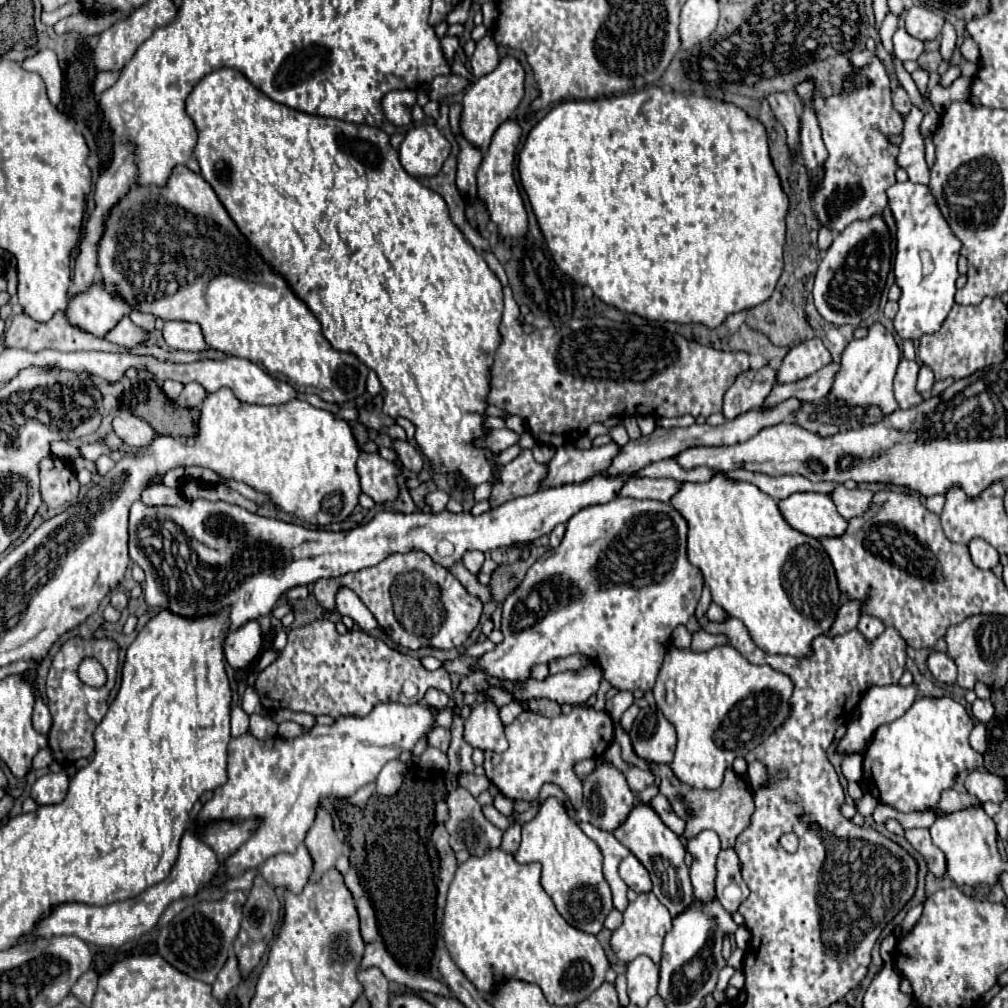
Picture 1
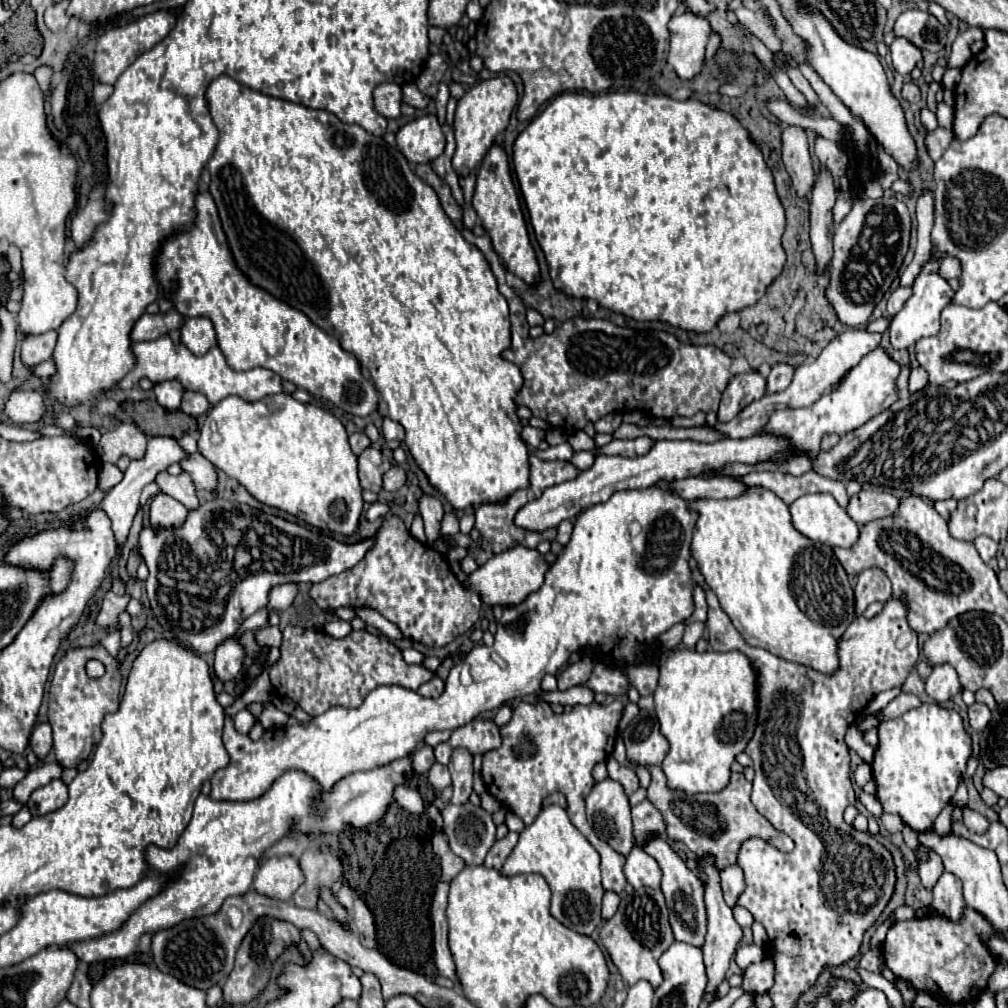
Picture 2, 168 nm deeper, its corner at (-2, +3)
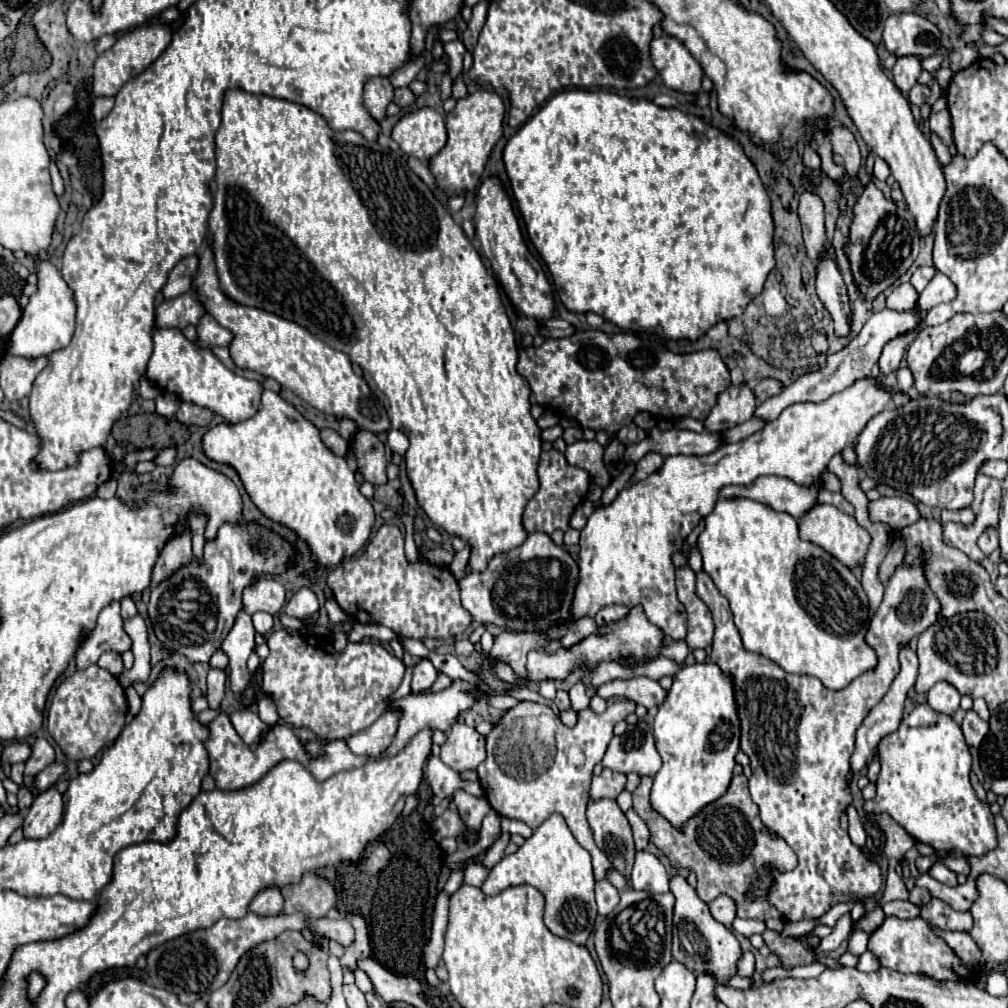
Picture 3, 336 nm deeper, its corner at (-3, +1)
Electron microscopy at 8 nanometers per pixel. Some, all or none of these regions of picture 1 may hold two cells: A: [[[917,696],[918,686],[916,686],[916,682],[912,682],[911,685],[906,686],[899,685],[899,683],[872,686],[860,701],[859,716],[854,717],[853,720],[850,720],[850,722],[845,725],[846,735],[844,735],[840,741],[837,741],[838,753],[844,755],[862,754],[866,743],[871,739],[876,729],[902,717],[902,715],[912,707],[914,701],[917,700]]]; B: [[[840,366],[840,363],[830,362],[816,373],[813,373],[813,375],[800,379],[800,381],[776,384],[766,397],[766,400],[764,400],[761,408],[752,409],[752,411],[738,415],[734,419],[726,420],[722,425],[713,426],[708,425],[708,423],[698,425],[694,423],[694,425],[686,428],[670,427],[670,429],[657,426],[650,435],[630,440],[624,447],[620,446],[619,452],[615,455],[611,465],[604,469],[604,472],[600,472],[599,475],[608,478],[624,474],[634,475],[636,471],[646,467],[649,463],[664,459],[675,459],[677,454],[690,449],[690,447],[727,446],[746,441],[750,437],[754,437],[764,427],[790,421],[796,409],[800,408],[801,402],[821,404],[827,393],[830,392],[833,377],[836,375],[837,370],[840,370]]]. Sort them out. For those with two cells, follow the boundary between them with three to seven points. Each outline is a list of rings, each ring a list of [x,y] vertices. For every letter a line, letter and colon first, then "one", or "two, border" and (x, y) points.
A: one
B: two, border (801, 401), (798, 398), (791, 397), (776, 406), (761, 408)

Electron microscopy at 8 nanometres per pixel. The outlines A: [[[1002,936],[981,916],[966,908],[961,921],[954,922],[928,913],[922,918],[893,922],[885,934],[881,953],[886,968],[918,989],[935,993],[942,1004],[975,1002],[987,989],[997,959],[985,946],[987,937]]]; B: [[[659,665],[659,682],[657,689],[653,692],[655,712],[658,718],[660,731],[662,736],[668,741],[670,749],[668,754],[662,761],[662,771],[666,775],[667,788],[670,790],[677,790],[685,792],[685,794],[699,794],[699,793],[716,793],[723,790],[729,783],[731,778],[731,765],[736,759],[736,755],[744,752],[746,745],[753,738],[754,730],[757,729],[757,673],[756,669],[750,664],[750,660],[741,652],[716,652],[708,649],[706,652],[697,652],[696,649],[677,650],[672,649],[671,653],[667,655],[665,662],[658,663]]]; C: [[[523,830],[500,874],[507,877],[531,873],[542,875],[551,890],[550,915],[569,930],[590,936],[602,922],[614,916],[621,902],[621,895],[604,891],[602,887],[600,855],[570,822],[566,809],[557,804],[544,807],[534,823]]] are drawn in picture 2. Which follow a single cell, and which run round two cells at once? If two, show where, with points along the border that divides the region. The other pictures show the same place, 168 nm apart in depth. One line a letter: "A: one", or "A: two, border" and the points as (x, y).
A: one
B: one
C: two, border (605, 891), (601, 895), (600, 903), (600, 918), (602, 921)

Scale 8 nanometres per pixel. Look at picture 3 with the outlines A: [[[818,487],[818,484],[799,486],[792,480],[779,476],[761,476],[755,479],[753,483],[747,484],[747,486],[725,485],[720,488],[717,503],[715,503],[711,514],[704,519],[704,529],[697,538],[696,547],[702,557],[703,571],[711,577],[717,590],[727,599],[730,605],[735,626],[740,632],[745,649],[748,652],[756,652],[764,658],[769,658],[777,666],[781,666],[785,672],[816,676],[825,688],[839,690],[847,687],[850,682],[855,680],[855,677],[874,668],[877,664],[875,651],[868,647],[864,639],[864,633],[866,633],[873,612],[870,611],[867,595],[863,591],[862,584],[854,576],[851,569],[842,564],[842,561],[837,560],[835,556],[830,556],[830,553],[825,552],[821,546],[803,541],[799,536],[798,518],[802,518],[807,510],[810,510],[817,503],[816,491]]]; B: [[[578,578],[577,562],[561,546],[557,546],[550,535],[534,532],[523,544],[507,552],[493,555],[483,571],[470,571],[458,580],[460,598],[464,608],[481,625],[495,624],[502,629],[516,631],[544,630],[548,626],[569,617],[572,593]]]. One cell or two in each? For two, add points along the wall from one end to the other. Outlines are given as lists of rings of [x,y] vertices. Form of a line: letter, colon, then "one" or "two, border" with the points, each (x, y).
A: two, border (718, 499), (721, 497), (746, 497), (777, 511), (784, 511), (797, 519)
B: one

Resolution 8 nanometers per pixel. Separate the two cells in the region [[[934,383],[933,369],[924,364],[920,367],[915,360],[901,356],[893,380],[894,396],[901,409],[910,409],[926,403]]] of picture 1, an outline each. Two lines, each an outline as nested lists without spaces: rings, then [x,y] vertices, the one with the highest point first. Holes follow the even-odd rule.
[[[901,356],[896,376],[893,380],[893,392],[901,409],[910,409],[913,406],[921,406],[927,399],[917,392],[917,379],[920,365],[914,360],[905,359]]]
[[[922,364],[917,379],[917,392],[928,399],[929,393],[931,393],[932,384],[935,383],[935,375],[933,369],[928,368],[928,365]]]

